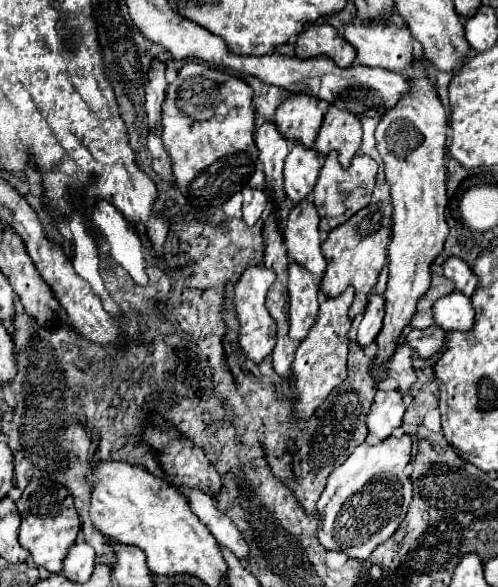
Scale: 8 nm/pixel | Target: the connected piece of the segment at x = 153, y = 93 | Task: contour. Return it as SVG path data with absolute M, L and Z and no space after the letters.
M155 60L149 70L149 82L145 88L145 108L149 118L149 130L159 132L161 120L163 120L163 102L165 102L165 64L161 60Z

